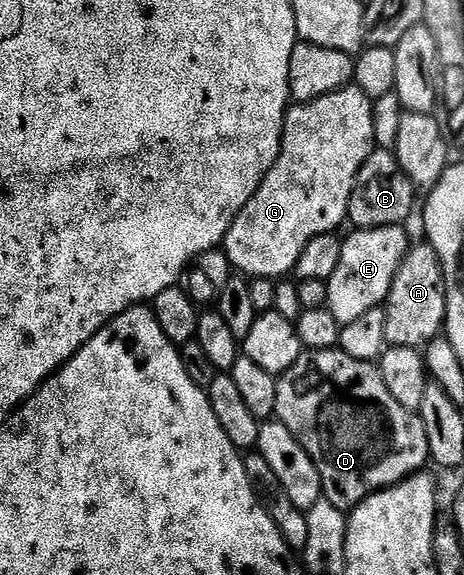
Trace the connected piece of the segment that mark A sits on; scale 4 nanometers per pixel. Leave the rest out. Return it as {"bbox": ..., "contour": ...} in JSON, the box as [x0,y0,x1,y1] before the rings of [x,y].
{"bbox":[383,241,447,349],"contour":[[[421,241],[418,247],[417,244],[410,246],[399,265],[399,273],[395,273],[395,281],[383,306],[387,313],[388,346],[421,349],[442,334],[447,309],[445,282],[439,257],[428,242]]]}

